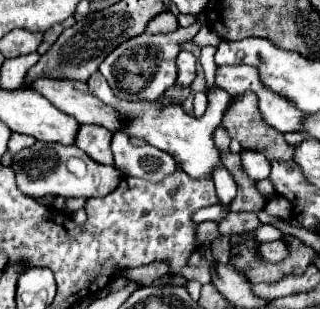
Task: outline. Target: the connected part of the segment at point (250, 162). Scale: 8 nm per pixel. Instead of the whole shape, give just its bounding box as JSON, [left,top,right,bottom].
[241,151,271,181]

